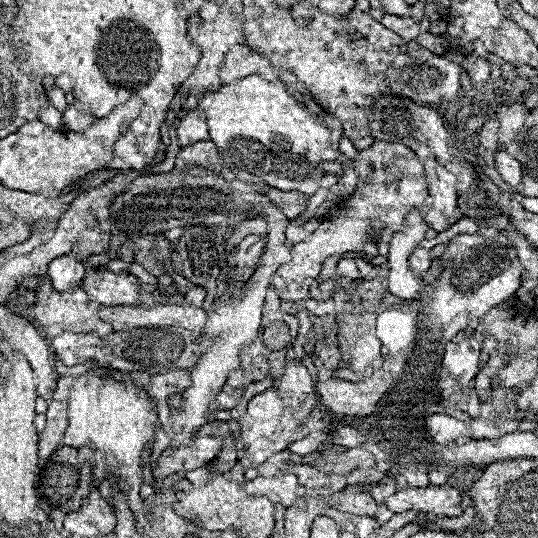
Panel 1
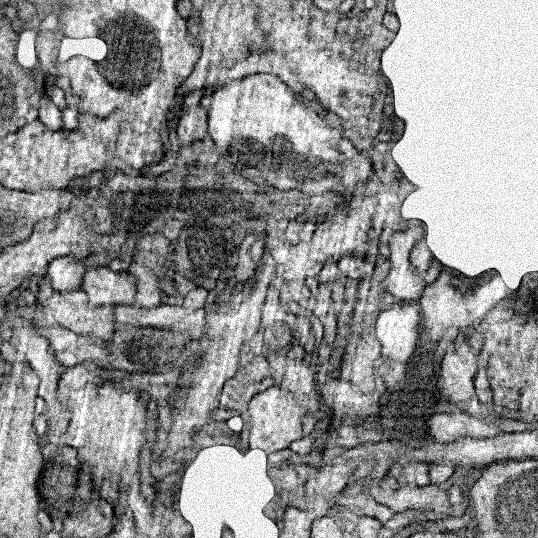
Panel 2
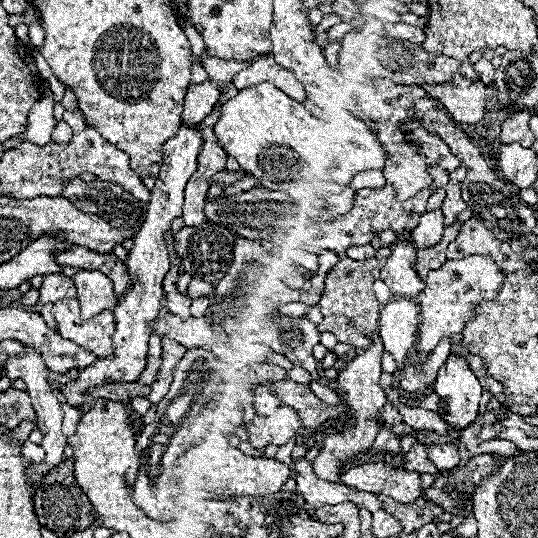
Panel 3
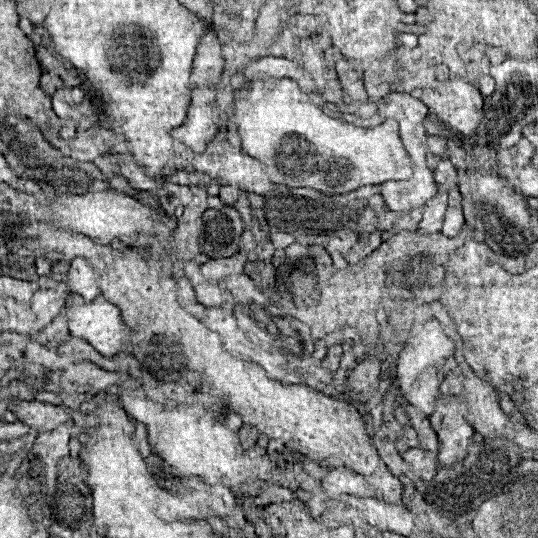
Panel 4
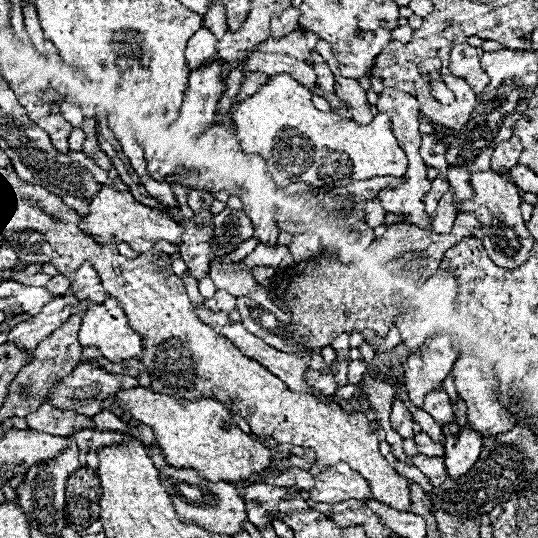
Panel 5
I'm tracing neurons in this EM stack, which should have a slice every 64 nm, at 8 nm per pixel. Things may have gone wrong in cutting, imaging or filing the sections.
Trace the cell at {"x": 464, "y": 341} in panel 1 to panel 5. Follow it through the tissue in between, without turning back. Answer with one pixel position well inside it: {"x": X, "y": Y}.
{"x": 463, "y": 447}

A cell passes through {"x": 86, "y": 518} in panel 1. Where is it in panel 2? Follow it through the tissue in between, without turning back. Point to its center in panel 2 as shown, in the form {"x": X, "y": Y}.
{"x": 92, "y": 525}

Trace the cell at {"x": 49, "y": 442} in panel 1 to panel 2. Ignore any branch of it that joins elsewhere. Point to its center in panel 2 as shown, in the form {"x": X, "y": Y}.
{"x": 74, "y": 380}

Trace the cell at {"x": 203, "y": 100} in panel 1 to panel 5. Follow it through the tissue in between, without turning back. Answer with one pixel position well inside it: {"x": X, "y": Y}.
{"x": 300, "y": 143}

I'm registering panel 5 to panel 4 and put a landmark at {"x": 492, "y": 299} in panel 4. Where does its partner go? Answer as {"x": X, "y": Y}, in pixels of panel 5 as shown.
{"x": 484, "y": 294}

